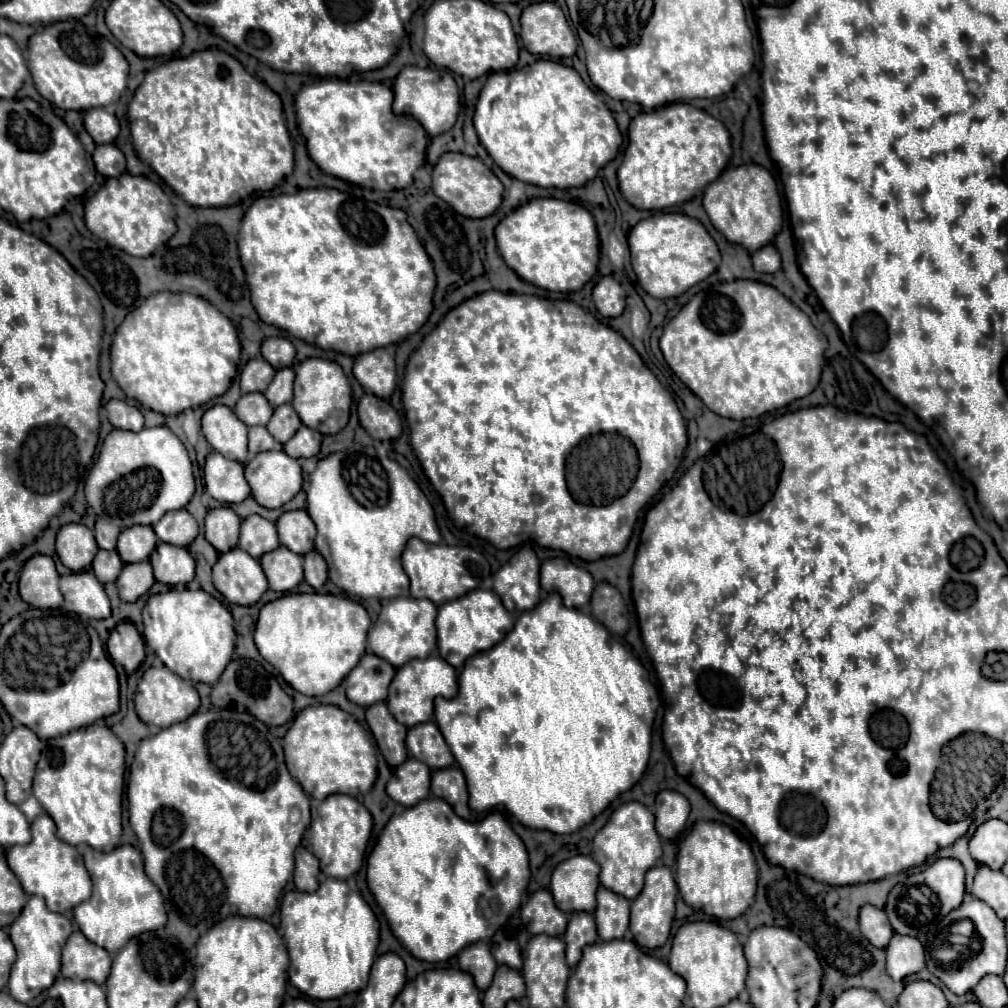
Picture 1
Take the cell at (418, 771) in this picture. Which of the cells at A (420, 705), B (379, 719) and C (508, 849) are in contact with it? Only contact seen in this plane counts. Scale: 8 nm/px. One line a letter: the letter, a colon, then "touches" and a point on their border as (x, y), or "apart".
A: apart
B: touches (399, 764)
C: touches (416, 802)

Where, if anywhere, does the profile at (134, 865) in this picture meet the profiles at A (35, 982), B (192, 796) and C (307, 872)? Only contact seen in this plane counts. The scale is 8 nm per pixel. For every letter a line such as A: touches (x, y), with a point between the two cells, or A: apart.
A: touches (72, 921)
B: touches (148, 875)
C: apart

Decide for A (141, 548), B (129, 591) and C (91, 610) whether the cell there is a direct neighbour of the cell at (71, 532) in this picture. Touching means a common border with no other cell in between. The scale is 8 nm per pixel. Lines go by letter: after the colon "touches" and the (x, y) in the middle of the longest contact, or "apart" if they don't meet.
A: apart
B: apart
C: touches (80, 571)

